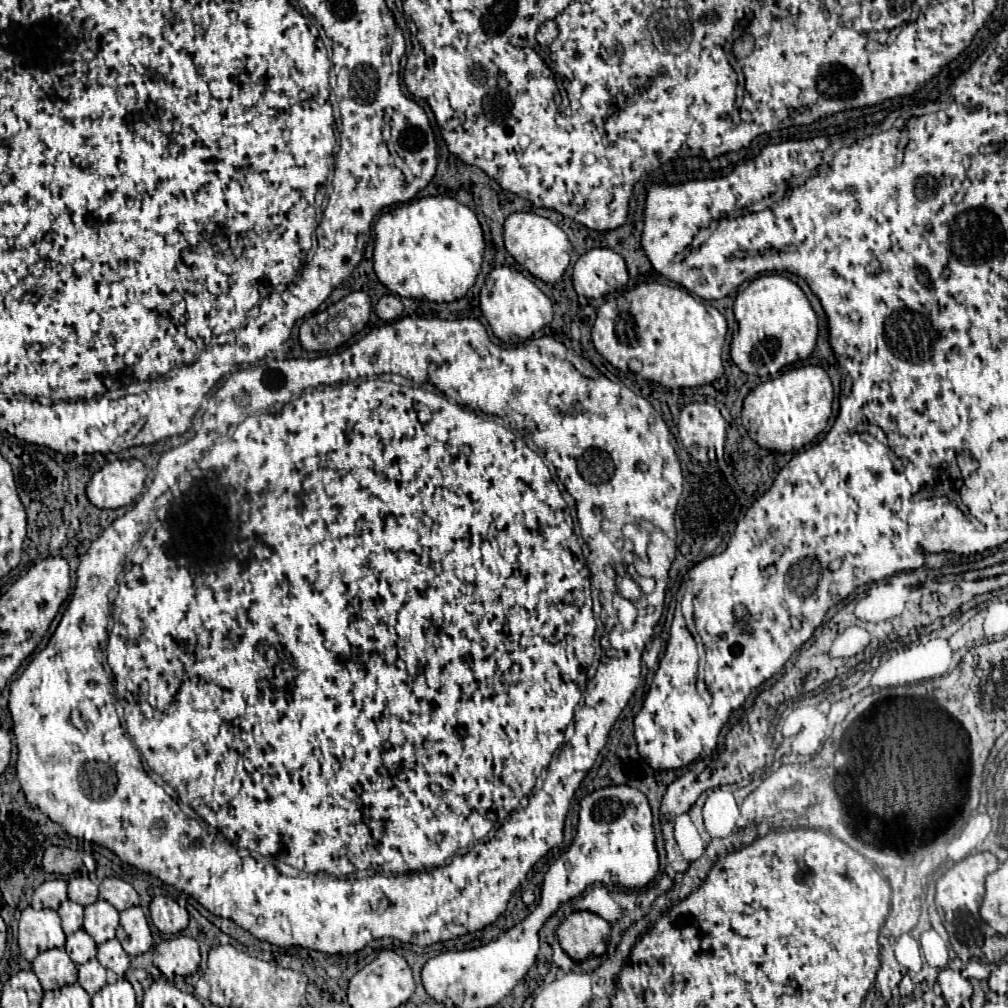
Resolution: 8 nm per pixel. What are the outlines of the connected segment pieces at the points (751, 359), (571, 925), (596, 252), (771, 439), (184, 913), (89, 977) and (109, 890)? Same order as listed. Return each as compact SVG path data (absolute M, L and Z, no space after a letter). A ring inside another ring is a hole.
M780 274L758 276L746 290L738 292L734 316L738 322L738 336L732 340L730 356L746 374L774 378L784 366L806 360L814 352L818 318L800 286Z
M574 912L560 924L556 934L564 952L572 960L582 962L606 952L610 924L594 912Z
M594 248L574 264L572 282L580 296L602 298L626 286L628 268L618 252L610 248Z
M820 366L785 370L774 379L758 384L744 398L742 424L750 438L770 452L792 452L806 446L828 424L832 408L832 382Z
M159 895L150 904L152 924L162 934L180 934L188 926L188 911L168 896Z
M92 958L86 964L78 966L78 982L90 996L96 994L106 984L106 968L102 968L96 958Z
M106 878L100 884L100 898L110 902L116 910L126 910L132 906L140 906L140 898L132 884L120 878Z

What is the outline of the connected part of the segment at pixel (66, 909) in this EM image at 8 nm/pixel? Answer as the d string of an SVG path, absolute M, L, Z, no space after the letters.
M62 902L60 908L58 908L58 914L62 918L62 928L64 928L64 934L72 934L76 930L82 928L82 918L84 918L84 908L76 902Z

